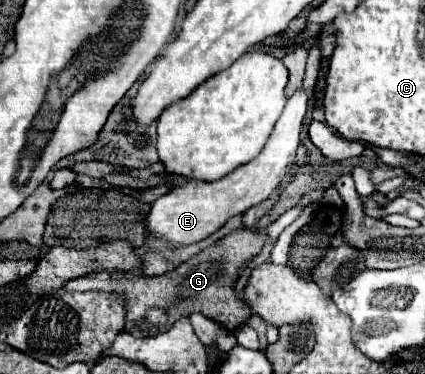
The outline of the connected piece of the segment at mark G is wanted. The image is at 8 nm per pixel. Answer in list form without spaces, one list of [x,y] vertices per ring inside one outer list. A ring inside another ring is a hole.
[[[238,228],[228,236],[220,238],[210,248],[202,250],[188,262],[182,262],[172,272],[160,276],[132,274],[132,272],[92,272],[80,276],[78,280],[70,280],[64,290],[106,290],[120,292],[126,298],[126,328],[134,336],[154,336],[156,332],[168,330],[180,316],[190,316],[200,312],[210,320],[216,320],[228,330],[240,328],[252,316],[252,308],[240,298],[236,292],[238,272],[246,268],[250,260],[254,260],[264,244],[268,242],[268,234],[258,232],[256,228]],[[158,310],[158,314],[150,314]]]

